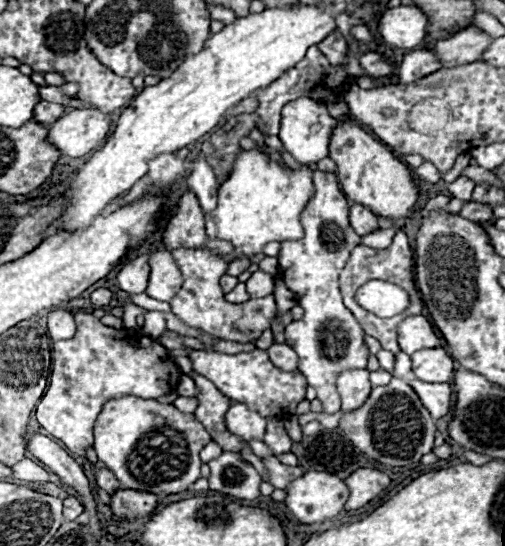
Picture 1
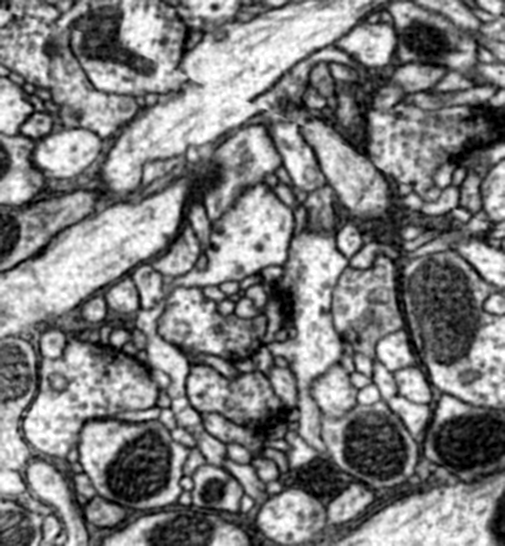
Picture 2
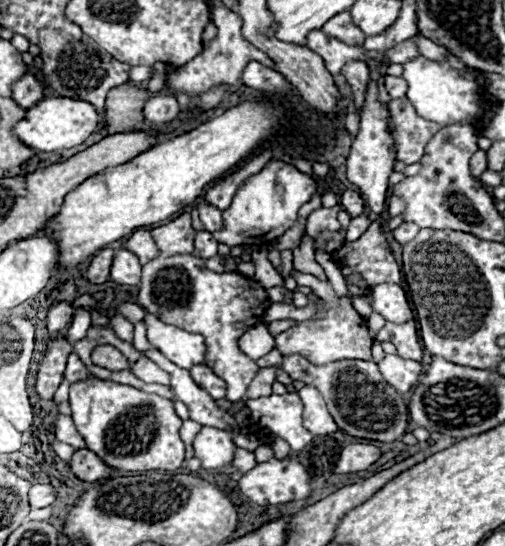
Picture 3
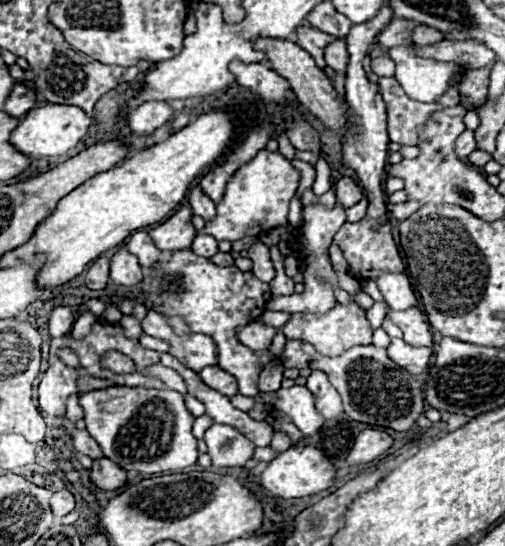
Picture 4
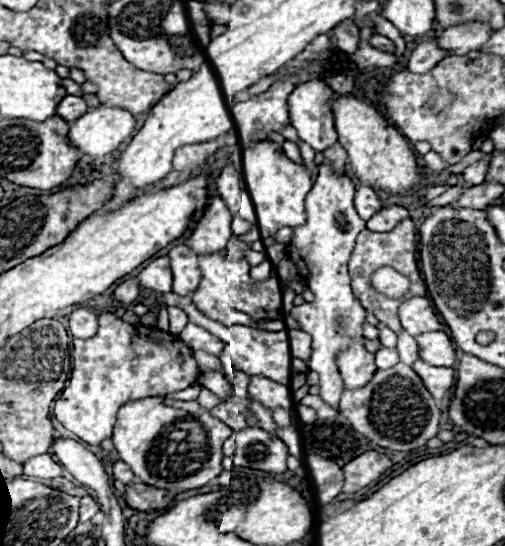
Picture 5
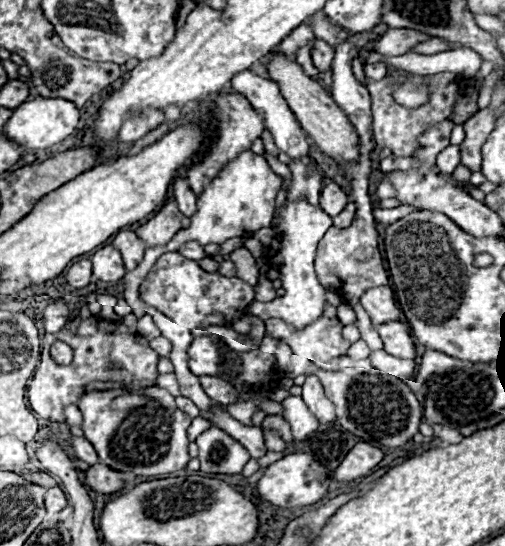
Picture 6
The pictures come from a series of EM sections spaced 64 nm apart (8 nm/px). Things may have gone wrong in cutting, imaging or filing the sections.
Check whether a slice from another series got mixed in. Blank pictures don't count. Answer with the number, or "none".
none

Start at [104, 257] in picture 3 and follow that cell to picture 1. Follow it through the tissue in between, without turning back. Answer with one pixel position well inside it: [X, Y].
[103, 297]

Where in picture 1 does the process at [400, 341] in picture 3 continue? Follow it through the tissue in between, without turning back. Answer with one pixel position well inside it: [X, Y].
[433, 365]

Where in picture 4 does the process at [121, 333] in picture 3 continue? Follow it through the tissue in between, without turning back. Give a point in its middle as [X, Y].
[132, 327]

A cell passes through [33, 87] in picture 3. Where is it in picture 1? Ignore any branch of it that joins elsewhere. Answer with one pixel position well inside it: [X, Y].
[45, 113]

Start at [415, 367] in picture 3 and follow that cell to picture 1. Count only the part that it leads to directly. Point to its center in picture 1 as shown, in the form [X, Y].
[436, 397]

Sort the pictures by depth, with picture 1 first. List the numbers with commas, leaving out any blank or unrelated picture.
1, 5, 2, 6, 4, 3

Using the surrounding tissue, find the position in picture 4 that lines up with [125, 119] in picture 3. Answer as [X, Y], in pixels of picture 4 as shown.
[113, 123]

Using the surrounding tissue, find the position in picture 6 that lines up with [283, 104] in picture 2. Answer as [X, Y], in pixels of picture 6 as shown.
[278, 71]

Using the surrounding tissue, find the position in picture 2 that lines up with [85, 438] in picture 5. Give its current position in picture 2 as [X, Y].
[52, 455]

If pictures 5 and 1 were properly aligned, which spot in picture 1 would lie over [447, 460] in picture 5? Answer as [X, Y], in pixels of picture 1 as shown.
[442, 475]

